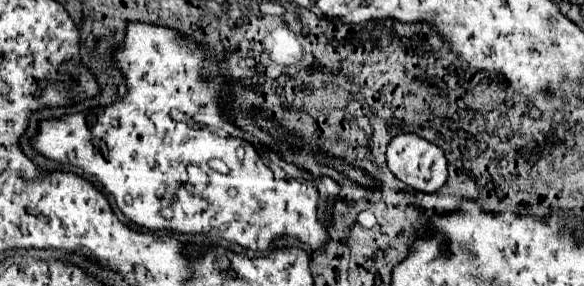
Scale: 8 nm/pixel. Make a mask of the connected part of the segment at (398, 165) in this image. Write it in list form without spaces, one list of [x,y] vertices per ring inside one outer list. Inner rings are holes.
[[[398,134],[398,136],[394,136],[388,144],[386,158],[388,158],[388,168],[392,170],[392,174],[398,180],[402,180],[406,186],[420,190],[420,192],[436,192],[448,178],[444,152],[436,144],[420,138],[418,134]]]

